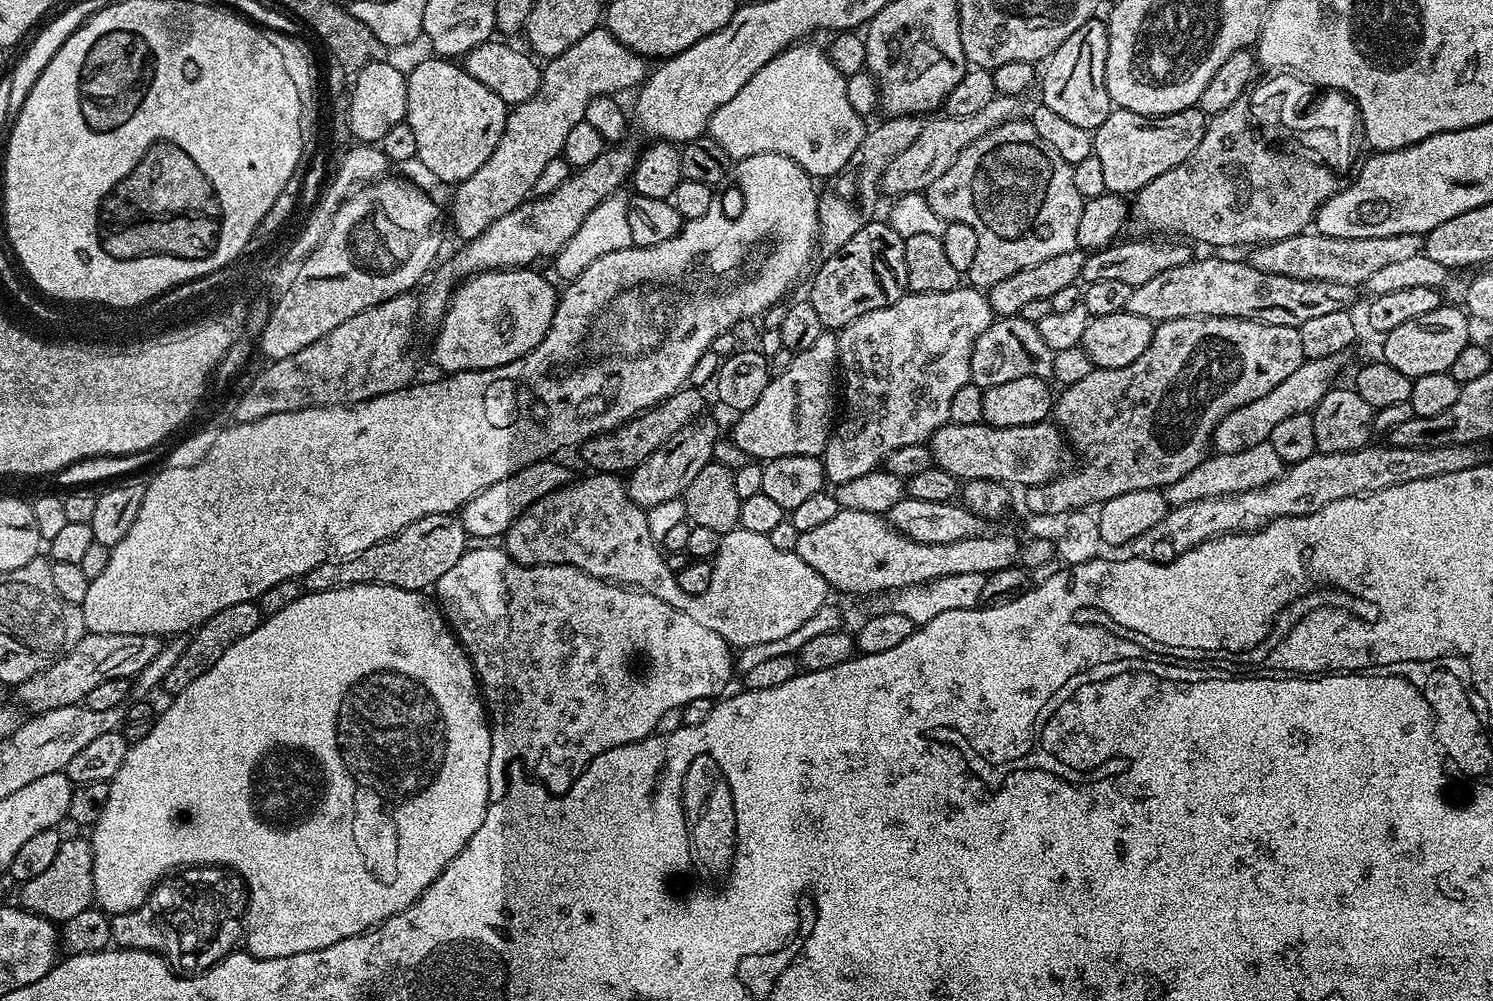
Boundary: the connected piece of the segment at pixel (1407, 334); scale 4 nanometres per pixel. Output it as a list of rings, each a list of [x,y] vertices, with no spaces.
[[[1441,306],[1430,314],[1422,314],[1422,318],[1414,318],[1386,333],[1383,337],[1383,363],[1413,378],[1449,371],[1454,366],[1454,358],[1458,358],[1458,354],[1462,354],[1462,350],[1470,343],[1468,324],[1470,317],[1463,307]]]

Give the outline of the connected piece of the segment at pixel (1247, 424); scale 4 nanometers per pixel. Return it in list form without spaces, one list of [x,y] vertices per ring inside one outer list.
[[[1335,356],[1321,360],[1305,360],[1286,382],[1278,382],[1270,394],[1262,394],[1262,398],[1254,398],[1254,402],[1246,402],[1246,406],[1238,406],[1238,410],[1230,410],[1226,418],[1218,424],[1212,435],[1212,443],[1216,452],[1238,454],[1238,450],[1250,450],[1250,446],[1258,446],[1270,438],[1274,426],[1278,422],[1291,418],[1294,414],[1312,412],[1321,398],[1333,387],[1332,379],[1340,368],[1341,361]]]

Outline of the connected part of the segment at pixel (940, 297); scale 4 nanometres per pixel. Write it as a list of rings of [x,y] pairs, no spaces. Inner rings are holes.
[[[961,286],[941,292],[909,291],[898,302],[870,310],[839,329],[838,372],[844,375],[842,415],[835,421],[822,455],[824,479],[835,486],[877,471],[894,450],[931,441],[933,434],[950,421],[950,402],[972,379],[970,358],[974,342],[994,321],[992,304],[981,289]]]

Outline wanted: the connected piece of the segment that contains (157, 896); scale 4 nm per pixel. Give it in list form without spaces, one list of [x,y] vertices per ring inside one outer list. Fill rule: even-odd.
[[[188,866],[161,880],[142,906],[111,917],[111,943],[117,948],[157,952],[177,973],[199,974],[241,943],[247,899],[244,879],[233,869]]]

